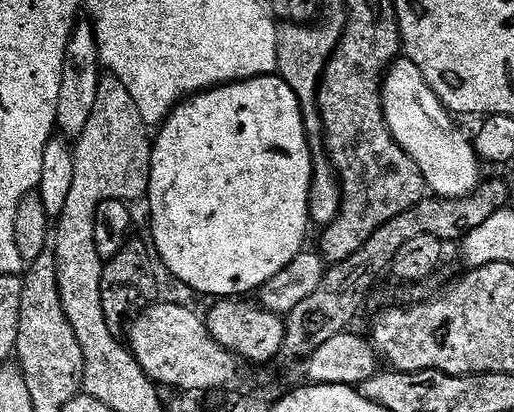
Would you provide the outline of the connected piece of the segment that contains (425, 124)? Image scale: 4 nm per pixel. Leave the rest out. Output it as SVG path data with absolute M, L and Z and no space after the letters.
M399 56L385 71L382 83L382 111L391 136L408 152L420 168L429 193L441 198L463 198L481 185L483 176L481 159L474 150L471 137L458 128L455 117L432 92L424 72L416 68L409 58Z

